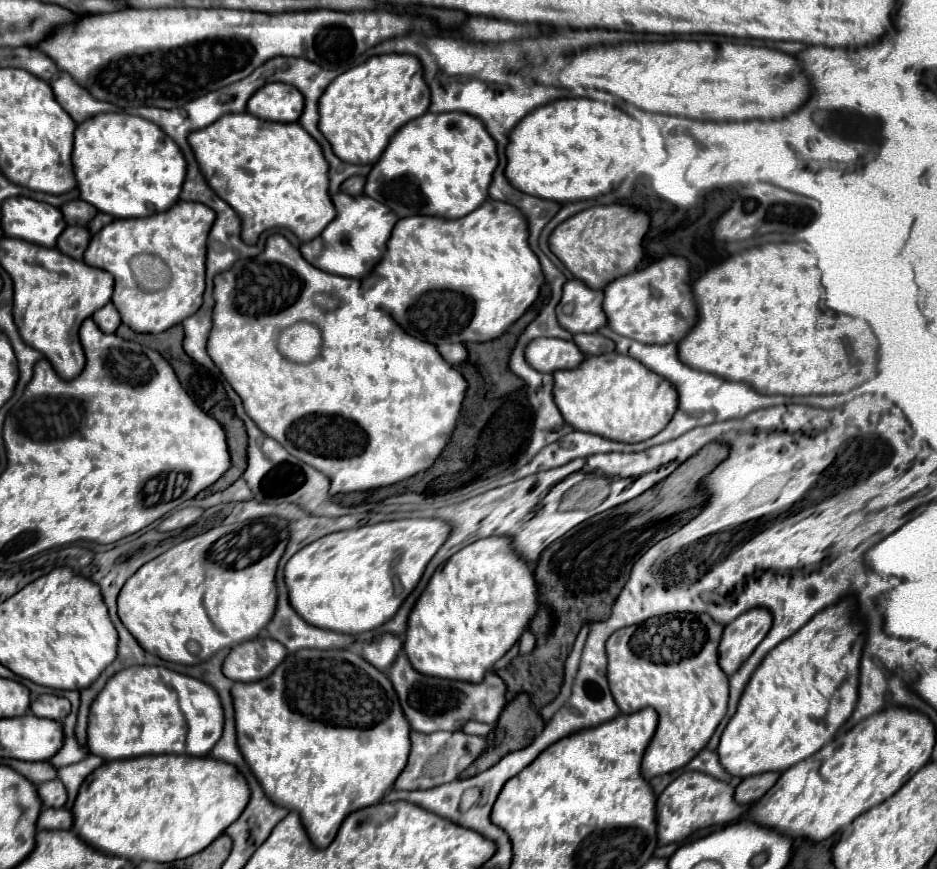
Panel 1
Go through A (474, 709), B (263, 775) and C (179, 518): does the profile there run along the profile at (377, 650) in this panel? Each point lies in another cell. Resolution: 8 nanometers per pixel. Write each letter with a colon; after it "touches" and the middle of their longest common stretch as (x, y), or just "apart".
A: touches (393, 661)
B: touches (370, 662)
C: apart

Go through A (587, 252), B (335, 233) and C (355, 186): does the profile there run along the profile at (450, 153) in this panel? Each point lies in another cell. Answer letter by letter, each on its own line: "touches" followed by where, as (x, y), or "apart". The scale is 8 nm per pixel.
A: apart
B: touches (382, 203)
C: touches (365, 184)

